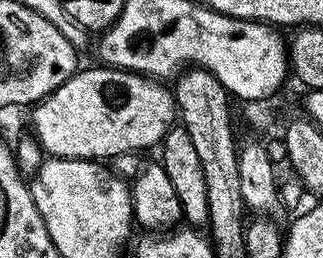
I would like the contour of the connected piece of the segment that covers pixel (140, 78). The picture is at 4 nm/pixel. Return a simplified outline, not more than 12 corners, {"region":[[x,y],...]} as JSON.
{"region":[[76,71],[34,105],[42,151],[107,162],[177,120],[162,83]]}

